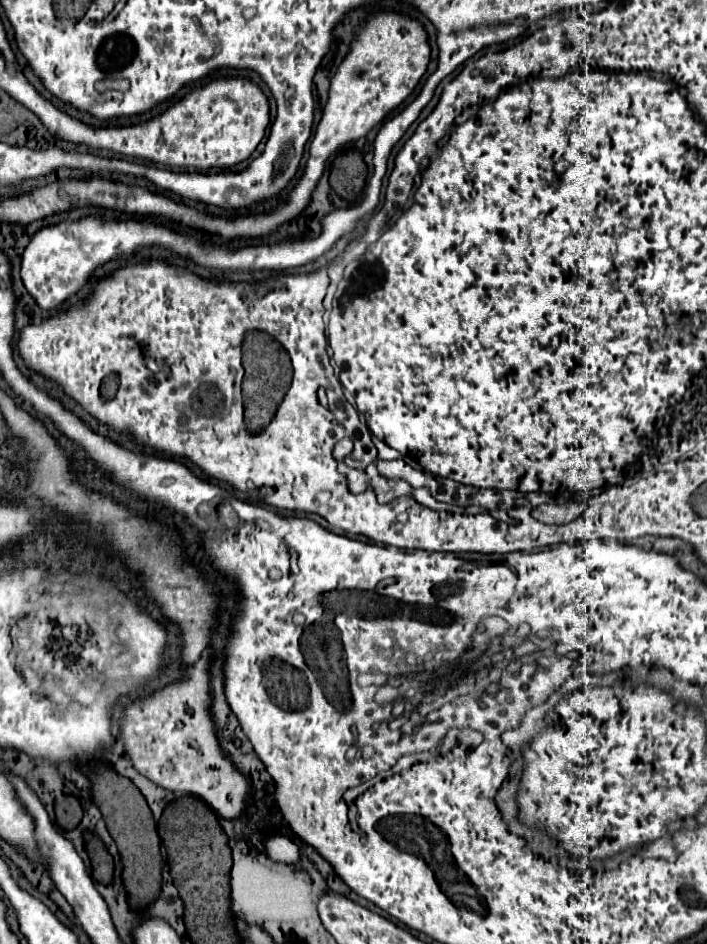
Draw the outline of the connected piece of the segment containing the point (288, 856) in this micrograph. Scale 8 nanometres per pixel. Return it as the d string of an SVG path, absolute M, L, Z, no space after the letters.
M281 835L269 837L265 841L265 851L269 859L285 863L285 865L293 865L301 857L301 849L289 837L281 837Z

